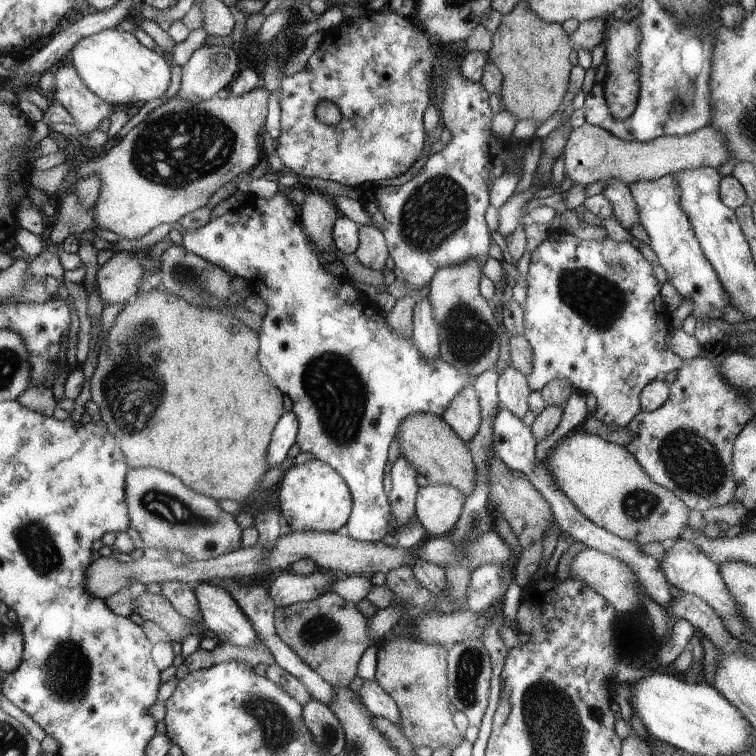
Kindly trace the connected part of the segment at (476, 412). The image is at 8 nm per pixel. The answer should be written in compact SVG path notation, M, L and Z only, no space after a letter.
M473 383L454 396L453 402L445 408L441 417L467 444L476 436L480 430L481 406Z

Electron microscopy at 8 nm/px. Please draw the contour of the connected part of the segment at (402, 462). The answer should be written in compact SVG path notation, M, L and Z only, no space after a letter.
M402 454L392 468L390 466L390 504L393 505L394 518L402 524L412 524L417 520L418 475L418 470Z

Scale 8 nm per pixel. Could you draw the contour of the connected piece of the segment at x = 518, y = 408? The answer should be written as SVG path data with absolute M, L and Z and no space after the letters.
M512 365L508 366L498 377L497 391L501 406L522 420L530 410L528 396L532 394L524 373Z

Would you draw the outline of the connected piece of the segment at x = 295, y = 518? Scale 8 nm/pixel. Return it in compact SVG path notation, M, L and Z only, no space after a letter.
M314 459L296 464L284 473L275 494L276 505L293 532L344 531L353 512L353 495L344 477L325 461Z

